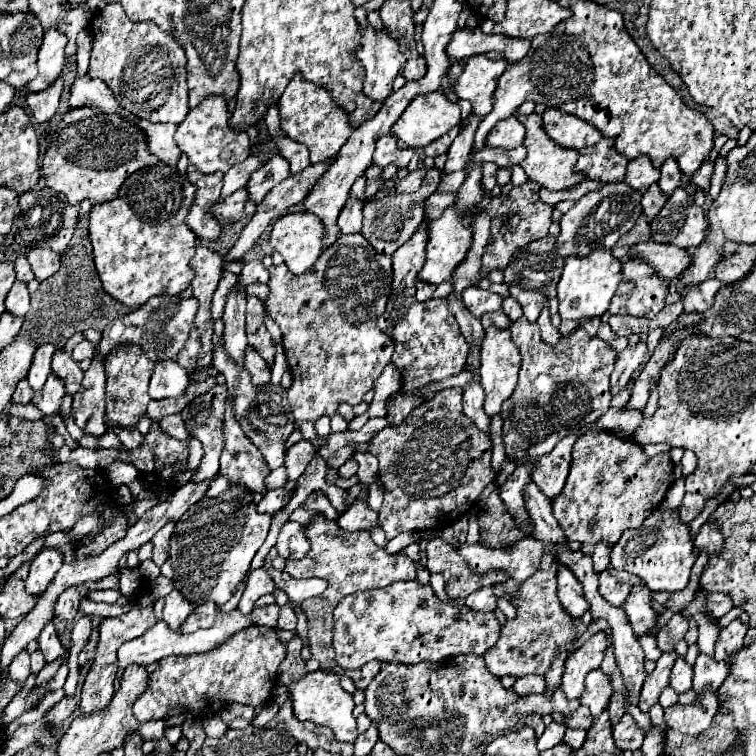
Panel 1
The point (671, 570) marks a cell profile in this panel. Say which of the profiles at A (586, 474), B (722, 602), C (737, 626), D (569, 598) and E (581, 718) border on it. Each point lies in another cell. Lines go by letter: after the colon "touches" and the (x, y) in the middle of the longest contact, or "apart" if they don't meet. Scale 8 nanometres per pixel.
A: touches (633, 527)
B: apart
C: apart
D: apart
E: apart

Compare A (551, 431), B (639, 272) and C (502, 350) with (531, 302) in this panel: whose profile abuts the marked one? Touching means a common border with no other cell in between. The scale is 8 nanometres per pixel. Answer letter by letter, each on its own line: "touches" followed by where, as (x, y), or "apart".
A: touches (527, 319)
B: apart
C: apart

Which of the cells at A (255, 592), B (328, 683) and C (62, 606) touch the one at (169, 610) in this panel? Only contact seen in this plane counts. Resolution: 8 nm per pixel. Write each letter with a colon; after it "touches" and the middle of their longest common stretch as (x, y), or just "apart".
A: apart
B: apart
C: apart

